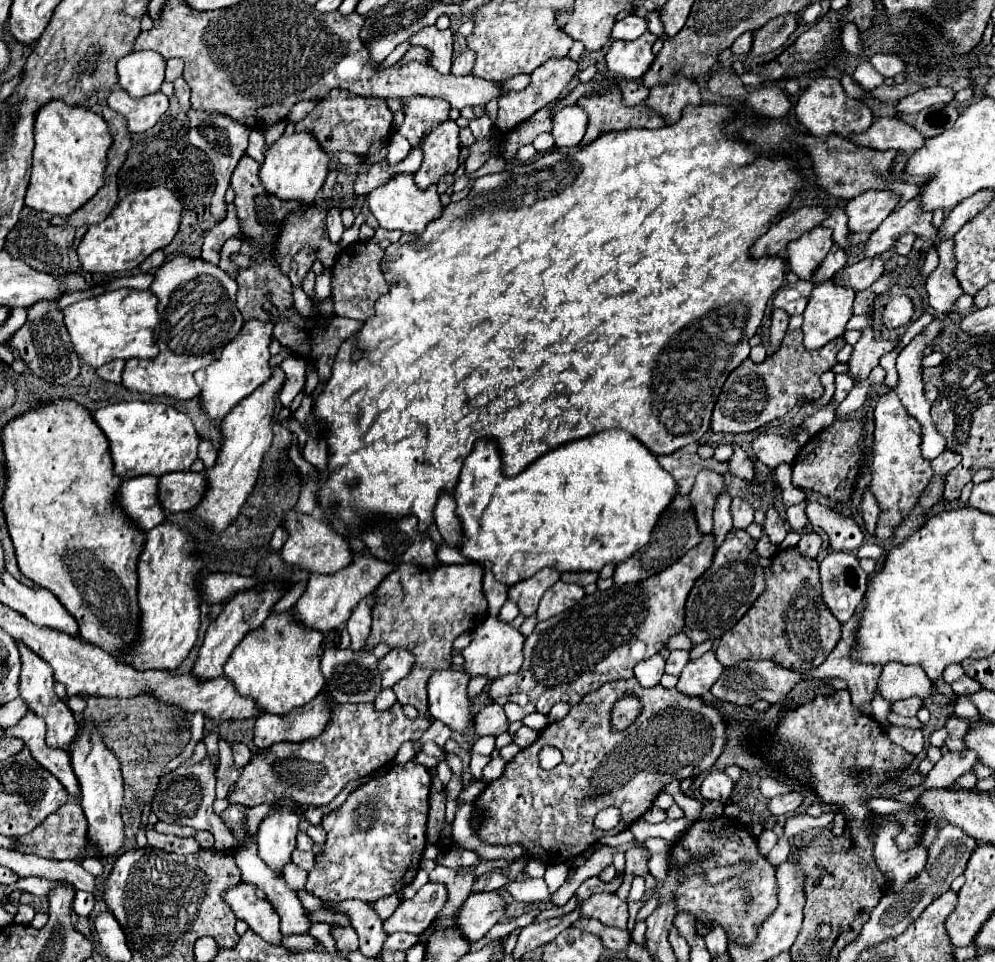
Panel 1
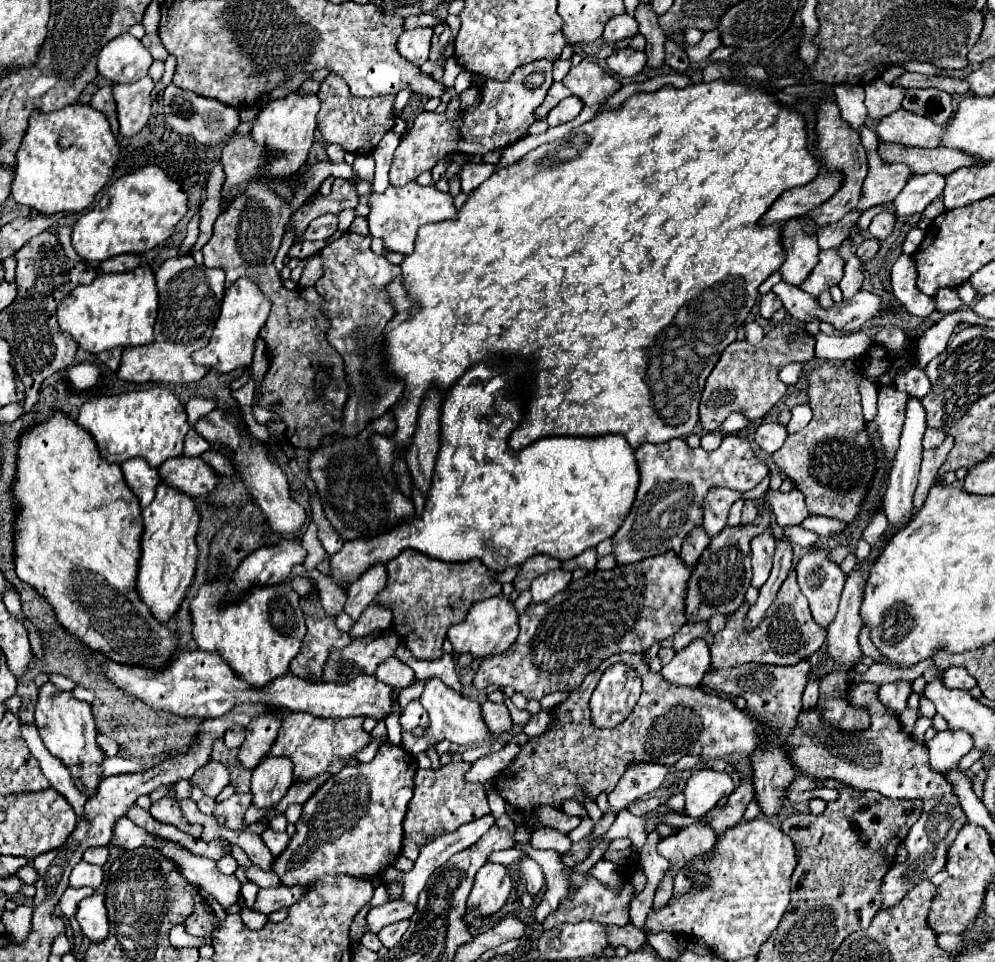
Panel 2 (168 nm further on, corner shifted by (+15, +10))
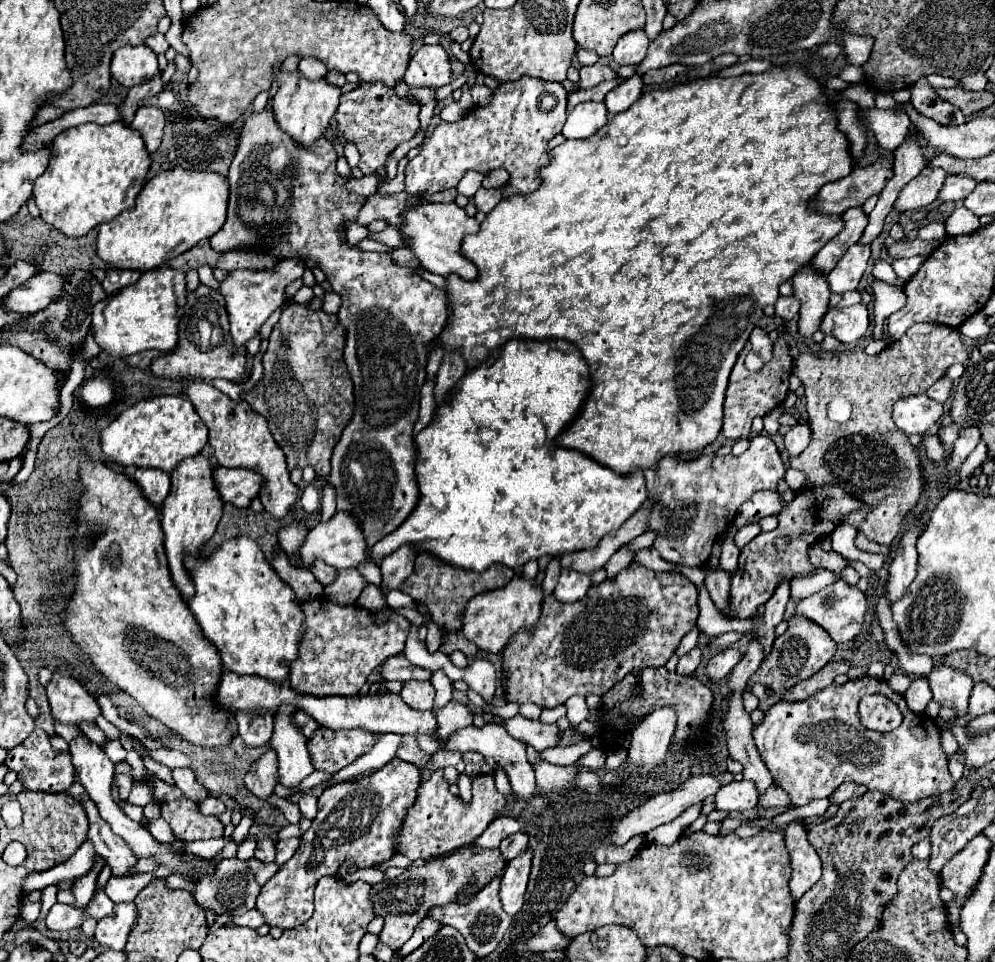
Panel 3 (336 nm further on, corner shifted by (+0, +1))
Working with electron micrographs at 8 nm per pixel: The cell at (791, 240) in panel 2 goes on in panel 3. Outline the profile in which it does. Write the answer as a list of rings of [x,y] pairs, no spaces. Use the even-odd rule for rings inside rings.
[[[805,265],[793,277],[793,285],[795,285],[795,295],[801,299],[797,333],[805,339],[811,339],[811,335],[819,329],[821,319],[829,309],[831,291],[827,279],[817,271],[813,271],[811,265]]]

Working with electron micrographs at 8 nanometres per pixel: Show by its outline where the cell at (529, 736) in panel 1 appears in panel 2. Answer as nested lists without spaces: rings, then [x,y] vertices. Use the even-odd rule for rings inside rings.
[[[546,710],[546,712],[532,714],[530,720],[524,724],[524,734],[528,734],[528,736],[538,736],[538,734],[542,734],[542,732],[548,728],[550,720],[552,720],[552,716],[550,716],[548,710]]]

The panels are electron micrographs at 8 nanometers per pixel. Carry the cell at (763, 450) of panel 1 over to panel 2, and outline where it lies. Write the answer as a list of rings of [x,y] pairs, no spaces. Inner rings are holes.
[[[764,420],[754,434],[754,442],[758,444],[760,450],[764,450],[766,454],[774,454],[786,440],[788,432],[784,426],[780,426],[774,420]]]

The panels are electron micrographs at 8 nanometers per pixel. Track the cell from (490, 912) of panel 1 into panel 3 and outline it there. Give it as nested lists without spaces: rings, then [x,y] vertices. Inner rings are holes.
[[[527,849],[519,857],[507,863],[505,875],[501,879],[499,897],[503,903],[503,911],[509,915],[515,915],[523,905],[523,895],[525,895],[529,871],[531,871],[531,859],[533,859],[533,851]]]

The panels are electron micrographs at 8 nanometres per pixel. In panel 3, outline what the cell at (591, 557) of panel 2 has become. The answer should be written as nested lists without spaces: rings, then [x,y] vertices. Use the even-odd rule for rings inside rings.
[[[621,547],[617,553],[613,553],[613,557],[609,559],[609,563],[605,565],[605,571],[609,577],[615,577],[619,571],[623,571],[627,565],[631,565],[635,561],[635,551]]]

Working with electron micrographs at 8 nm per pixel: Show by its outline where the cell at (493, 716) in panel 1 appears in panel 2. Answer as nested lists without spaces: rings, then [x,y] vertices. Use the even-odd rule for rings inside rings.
[[[486,700],[482,704],[482,716],[484,716],[484,722],[488,724],[490,732],[508,732],[514,726],[510,712],[504,704],[494,704],[494,702]]]

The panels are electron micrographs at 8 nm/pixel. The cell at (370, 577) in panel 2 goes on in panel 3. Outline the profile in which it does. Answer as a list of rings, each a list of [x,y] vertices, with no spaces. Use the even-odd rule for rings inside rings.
[[[403,545],[403,549],[397,549],[387,559],[381,561],[381,575],[383,575],[383,587],[385,589],[399,589],[401,583],[411,575],[415,565],[415,549],[411,545]]]

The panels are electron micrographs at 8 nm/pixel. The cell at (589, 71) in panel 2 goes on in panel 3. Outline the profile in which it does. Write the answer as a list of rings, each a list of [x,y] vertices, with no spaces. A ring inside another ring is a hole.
[[[599,61],[595,65],[583,65],[579,69],[579,73],[581,73],[581,89],[591,89],[591,87],[599,85],[601,81],[617,77],[617,73],[611,71],[611,67],[603,65]]]

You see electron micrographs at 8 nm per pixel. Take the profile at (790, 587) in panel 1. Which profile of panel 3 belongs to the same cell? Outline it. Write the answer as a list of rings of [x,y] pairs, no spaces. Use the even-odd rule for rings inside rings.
[[[793,617],[793,621],[789,621],[789,623],[791,625],[785,631],[785,635],[775,639],[771,655],[761,663],[761,667],[757,669],[757,673],[751,679],[753,683],[761,683],[765,689],[771,691],[771,695],[767,695],[759,703],[761,711],[767,711],[775,703],[779,703],[787,689],[791,689],[793,685],[797,685],[799,681],[811,677],[811,675],[815,675],[817,671],[821,671],[833,659],[833,655],[837,651],[837,643],[831,641],[831,637],[827,637],[827,631],[821,629],[819,625],[811,625],[809,619]]]

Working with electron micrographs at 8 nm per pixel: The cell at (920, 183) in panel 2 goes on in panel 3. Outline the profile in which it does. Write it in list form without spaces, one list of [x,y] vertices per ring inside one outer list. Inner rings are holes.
[[[949,175],[939,193],[939,201],[961,201],[975,189],[975,185],[977,185],[977,181],[973,177]]]

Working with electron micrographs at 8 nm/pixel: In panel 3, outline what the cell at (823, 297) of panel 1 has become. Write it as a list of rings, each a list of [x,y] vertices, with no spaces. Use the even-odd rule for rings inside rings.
[[[855,243],[851,245],[843,257],[839,259],[837,267],[827,275],[827,283],[829,289],[833,293],[845,293],[845,291],[853,291],[857,289],[865,269],[867,269],[867,261],[869,261],[869,245],[863,243]]]

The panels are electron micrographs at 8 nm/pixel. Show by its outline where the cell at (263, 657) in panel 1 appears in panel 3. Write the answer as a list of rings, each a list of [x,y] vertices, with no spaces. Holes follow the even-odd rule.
[[[233,537],[217,547],[217,551],[209,557],[201,555],[185,555],[187,573],[193,579],[195,595],[187,601],[195,619],[199,621],[205,637],[219,649],[223,657],[223,667],[233,673],[243,675],[259,675],[269,681],[287,681],[289,665],[287,661],[297,659],[299,635],[303,627],[303,611],[299,603],[295,603],[293,589],[279,579],[273,567],[265,561],[263,551],[251,537]]]

